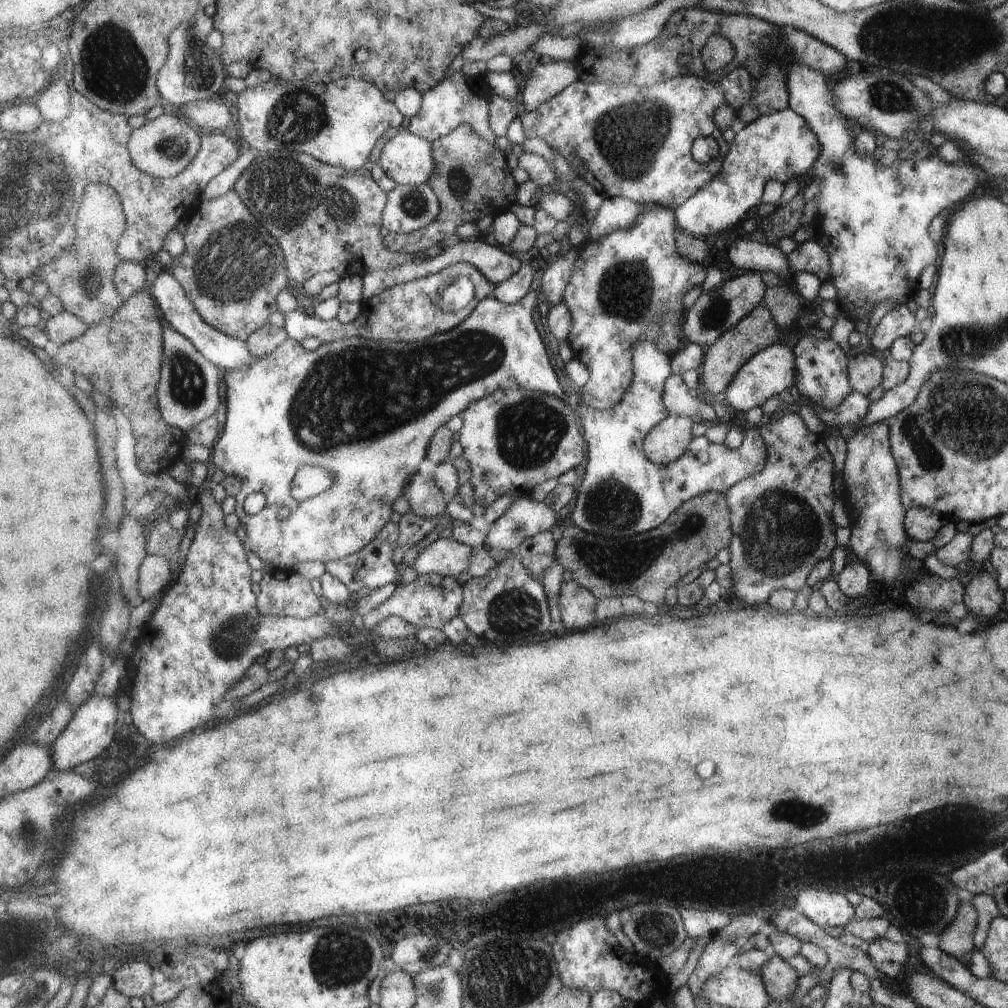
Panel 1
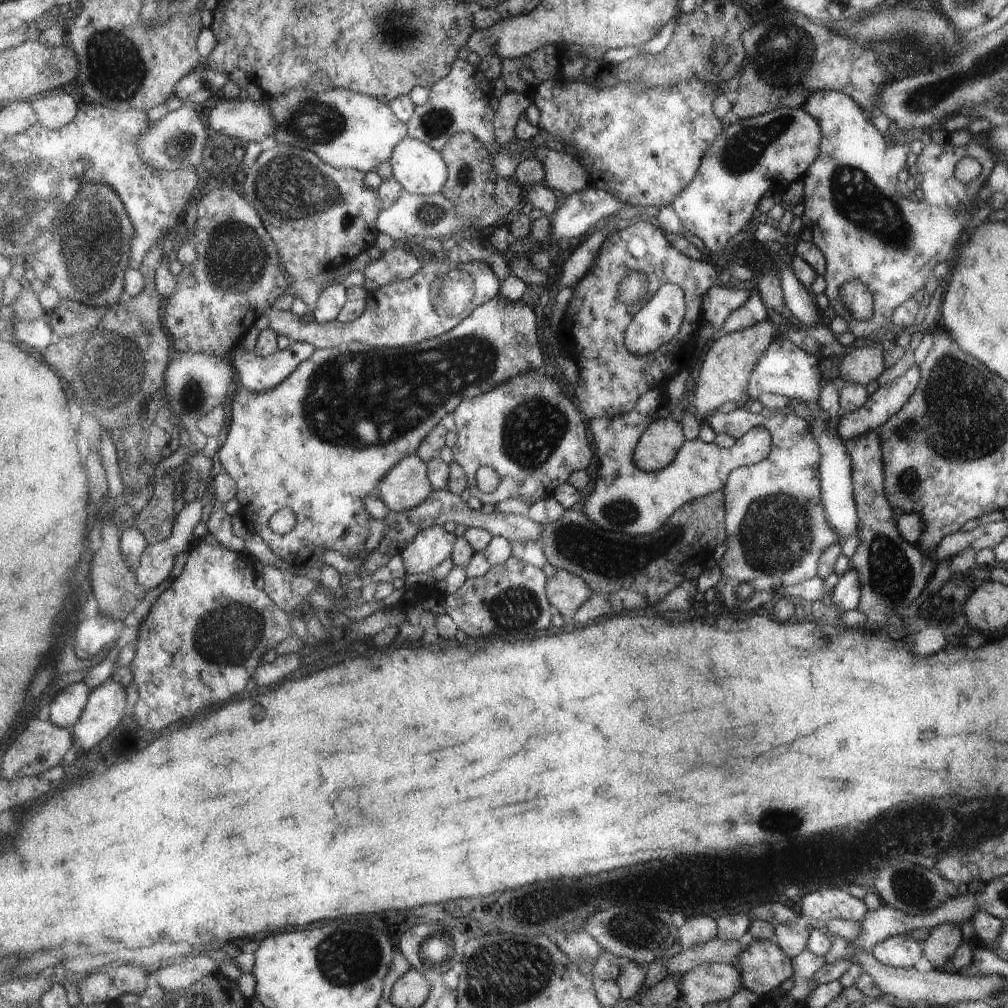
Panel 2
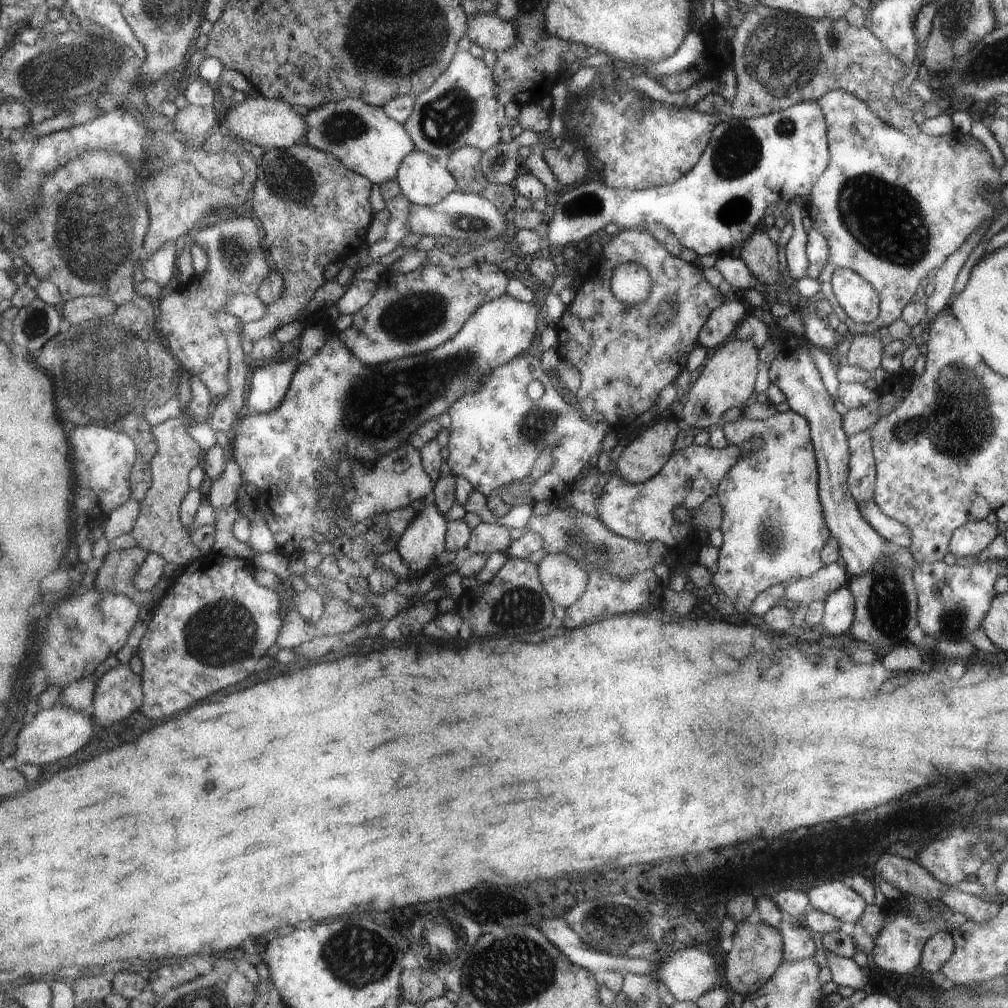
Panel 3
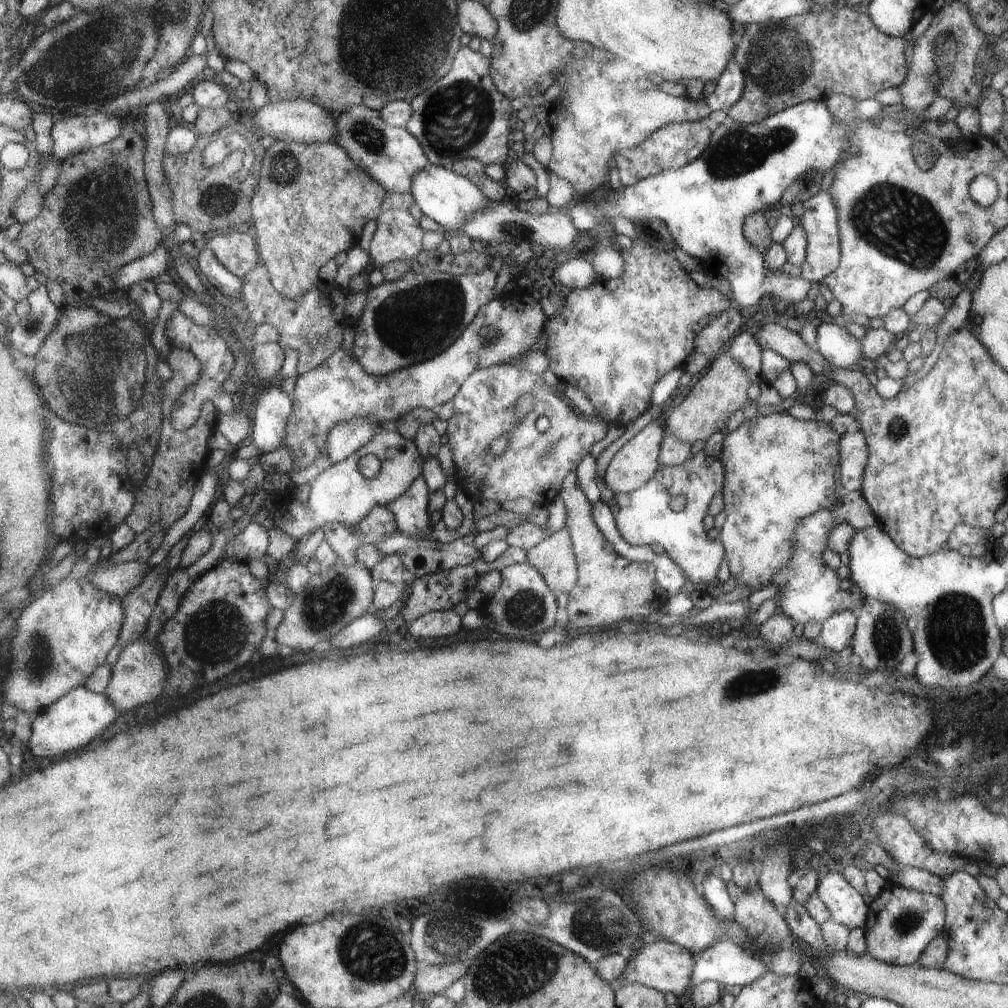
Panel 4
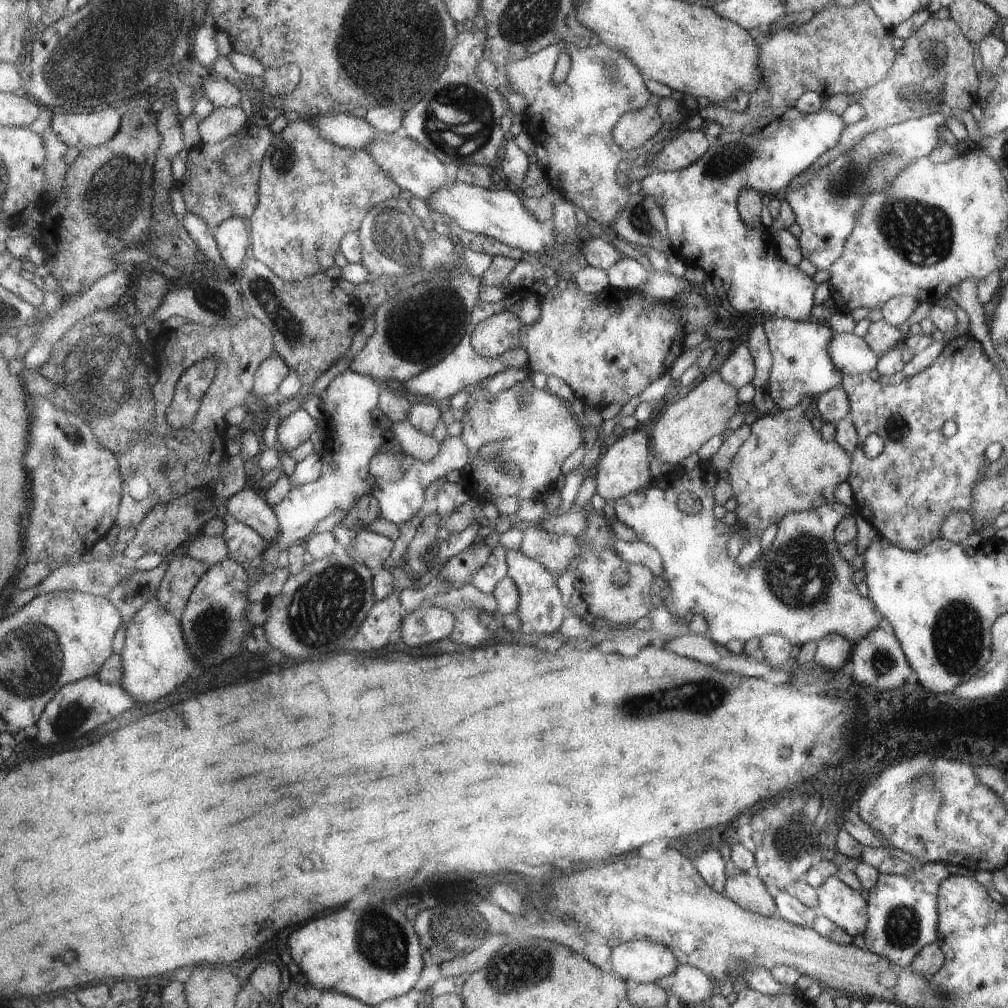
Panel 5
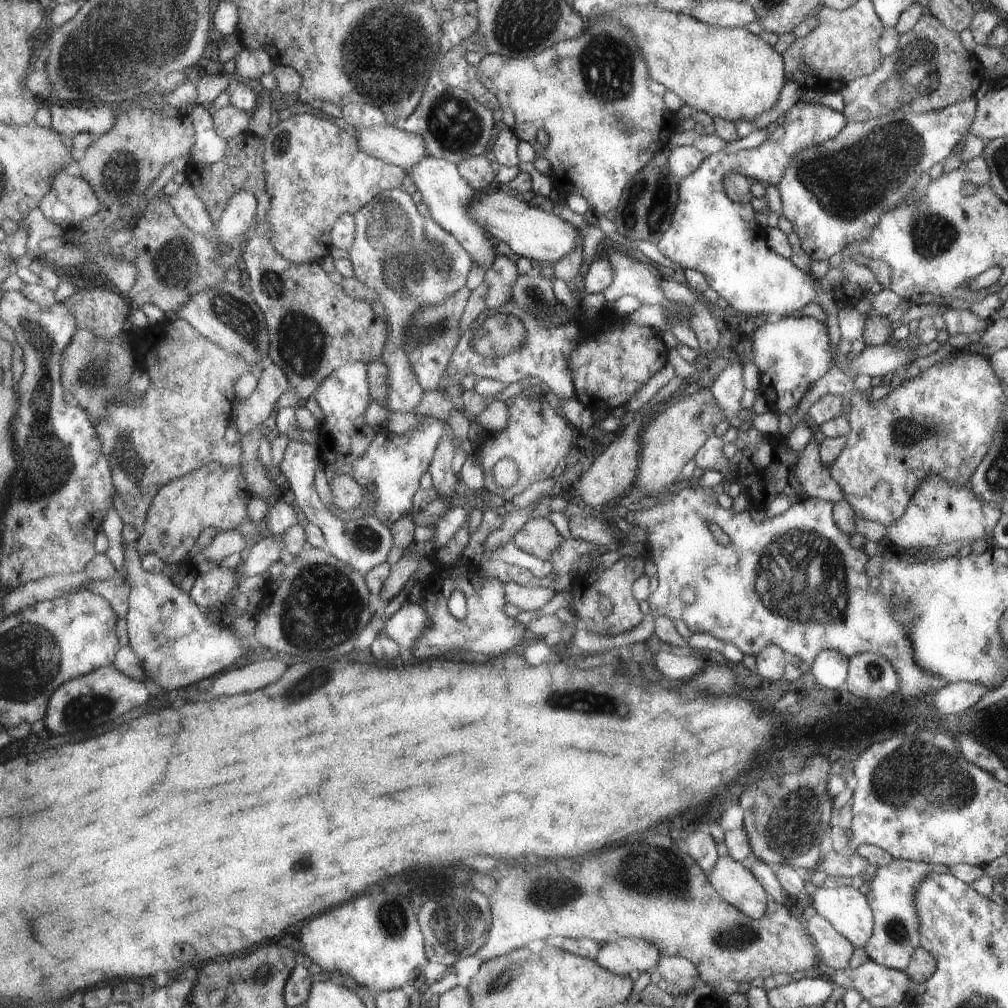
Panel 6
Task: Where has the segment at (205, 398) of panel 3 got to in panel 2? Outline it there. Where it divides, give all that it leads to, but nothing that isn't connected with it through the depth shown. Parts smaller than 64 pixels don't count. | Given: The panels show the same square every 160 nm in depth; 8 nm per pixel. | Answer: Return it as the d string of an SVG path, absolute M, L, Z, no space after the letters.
M170 473L157 476L158 481L154 499L129 522L145 533L150 544L166 541L174 532L176 523L173 510L173 494L175 494L175 479Z

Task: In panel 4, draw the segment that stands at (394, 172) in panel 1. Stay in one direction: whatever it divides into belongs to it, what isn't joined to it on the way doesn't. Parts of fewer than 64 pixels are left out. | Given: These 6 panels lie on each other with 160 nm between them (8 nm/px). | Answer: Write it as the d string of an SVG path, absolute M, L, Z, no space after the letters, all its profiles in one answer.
M433 164L431 168L415 174L412 194L423 215L437 222L442 231L457 230L461 232L463 226L471 218L479 216L481 212L485 212L485 206L489 208L489 204L494 203L469 178L456 174L452 169L434 166Z

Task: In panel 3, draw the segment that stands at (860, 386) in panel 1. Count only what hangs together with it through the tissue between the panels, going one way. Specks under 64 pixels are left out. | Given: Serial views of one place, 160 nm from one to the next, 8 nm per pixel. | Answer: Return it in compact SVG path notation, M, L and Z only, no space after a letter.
M876 334L850 335L851 346L841 364L856 366L873 374L880 366L882 346Z

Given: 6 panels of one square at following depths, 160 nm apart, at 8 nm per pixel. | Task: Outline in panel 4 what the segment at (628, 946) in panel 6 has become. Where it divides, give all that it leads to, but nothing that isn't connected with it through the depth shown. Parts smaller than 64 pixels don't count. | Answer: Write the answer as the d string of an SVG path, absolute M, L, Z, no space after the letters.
M651 937L645 941L644 946L637 950L633 958L629 958L628 962L627 970L612 985L615 991L619 991L623 986L627 986L627 984L643 984L659 990L667 996L670 993L682 998L684 995L689 996L691 976L693 976L697 957L691 954L687 948L683 948L683 946L675 944L675 942L669 942L669 940Z

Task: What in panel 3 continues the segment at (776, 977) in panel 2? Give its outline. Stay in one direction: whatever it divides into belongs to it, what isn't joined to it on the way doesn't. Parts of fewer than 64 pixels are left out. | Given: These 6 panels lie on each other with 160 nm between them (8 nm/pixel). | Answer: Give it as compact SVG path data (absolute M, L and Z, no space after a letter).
M756 917L747 918L735 930L734 946L728 953L724 963L725 985L742 996L753 994L765 982L773 978L773 974L783 964L784 941L779 928L767 924Z

